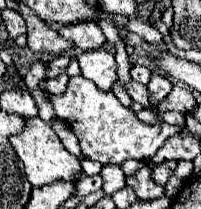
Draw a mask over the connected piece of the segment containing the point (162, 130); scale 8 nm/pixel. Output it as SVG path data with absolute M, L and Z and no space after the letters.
M82 75L78 77L70 77L70 83L66 87L66 93L54 97L48 93L48 103L52 105L54 113L64 119L72 133L78 137L82 153L92 159L98 161L102 165L120 165L126 159L136 159L136 161L144 161L156 155L156 151L162 147L162 143L178 133L180 129L164 123L164 125L146 125L142 123L136 113L130 107L124 107L116 95L110 91L98 91L94 81L86 81Z

